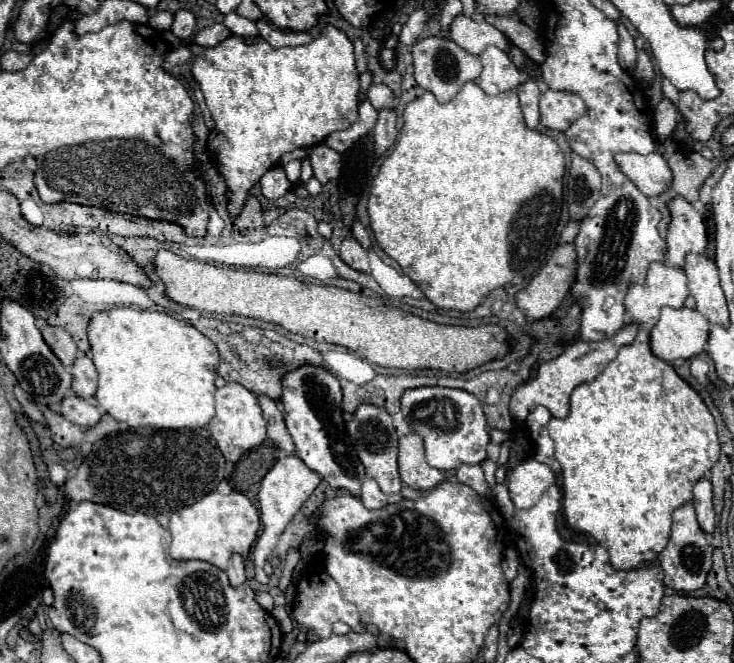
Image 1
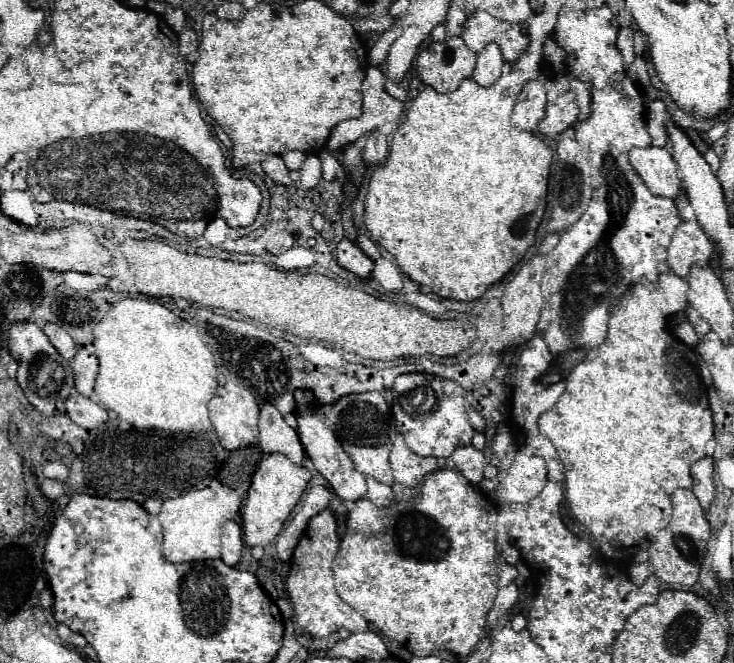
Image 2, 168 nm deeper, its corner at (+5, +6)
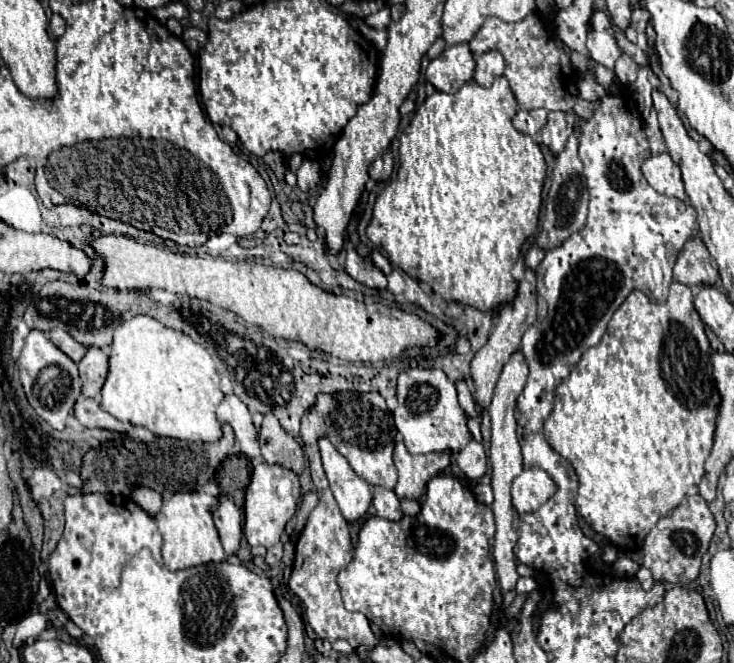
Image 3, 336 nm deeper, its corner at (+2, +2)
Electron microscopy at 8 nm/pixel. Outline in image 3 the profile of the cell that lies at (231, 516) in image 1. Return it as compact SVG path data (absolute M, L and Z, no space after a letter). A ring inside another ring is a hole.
M175 493L163 503L155 523L163 535L163 563L167 569L177 571L201 563L217 563L225 557L217 527L213 525L213 505L217 505L217 497L207 493Z

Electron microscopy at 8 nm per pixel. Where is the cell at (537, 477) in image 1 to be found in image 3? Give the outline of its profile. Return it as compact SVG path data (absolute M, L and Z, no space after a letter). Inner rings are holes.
M525 469L515 477L511 487L513 507L517 513L537 511L555 493L555 489L553 479L543 469Z

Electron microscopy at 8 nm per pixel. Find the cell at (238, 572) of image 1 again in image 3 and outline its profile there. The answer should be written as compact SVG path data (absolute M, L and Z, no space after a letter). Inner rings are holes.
M225 495L219 497L219 505L213 511L215 527L219 531L223 549L227 555L237 555L241 543L241 513L233 505L233 501Z

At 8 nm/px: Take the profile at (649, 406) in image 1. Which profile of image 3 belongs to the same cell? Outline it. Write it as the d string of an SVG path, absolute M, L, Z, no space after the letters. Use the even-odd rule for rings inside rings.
M679 281L671 283L669 299L665 303L651 301L645 293L633 291L623 305L615 311L613 319L607 325L607 333L603 335L601 343L597 347L591 347L583 353L581 361L571 371L569 379L563 381L555 391L555 407L551 415L545 419L545 439L547 443L563 455L575 469L579 477L579 491L575 499L577 513L591 525L591 529L599 535L605 535L609 541L617 541L623 535L631 535L637 539L645 539L649 529L657 525L665 513L671 513L677 509L677 505L685 499L691 485L699 485L703 477L703 463L709 457L709 451L713 447L713 433L715 433L715 405L713 405L713 379L711 379L711 363L709 363L709 341L703 331L703 323L699 319L699 313L693 307L691 301L691 287L683 285Z

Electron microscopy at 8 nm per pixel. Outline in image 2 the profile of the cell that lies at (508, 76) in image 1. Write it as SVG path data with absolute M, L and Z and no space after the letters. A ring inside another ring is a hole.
M490 43L486 45L486 49L476 53L476 69L474 69L474 81L488 87L492 85L504 69L504 57L498 49L498 45Z

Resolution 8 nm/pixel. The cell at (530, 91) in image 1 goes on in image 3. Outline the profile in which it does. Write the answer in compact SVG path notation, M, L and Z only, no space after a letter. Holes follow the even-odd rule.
M533 109L533 111L517 111L517 115L513 117L513 125L515 125L515 129L519 129L521 133L525 133L525 135L531 135L531 137L535 137L539 131L541 131L541 127L543 127L543 123L547 121L547 109Z

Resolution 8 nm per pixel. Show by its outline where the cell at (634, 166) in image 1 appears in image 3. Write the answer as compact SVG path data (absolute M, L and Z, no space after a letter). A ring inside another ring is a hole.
M669 153L651 155L649 159L645 159L645 163L643 163L641 169L643 169L643 175L645 175L647 183L657 193L663 193L663 195L687 201L687 193L685 193L683 181L681 181L681 171L673 163L673 159L669 157Z

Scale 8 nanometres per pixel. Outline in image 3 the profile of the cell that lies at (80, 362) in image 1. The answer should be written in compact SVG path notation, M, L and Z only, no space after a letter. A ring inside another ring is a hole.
M89 347L85 357L79 361L79 375L83 383L83 395L99 401L101 387L107 377L107 355L97 347Z

